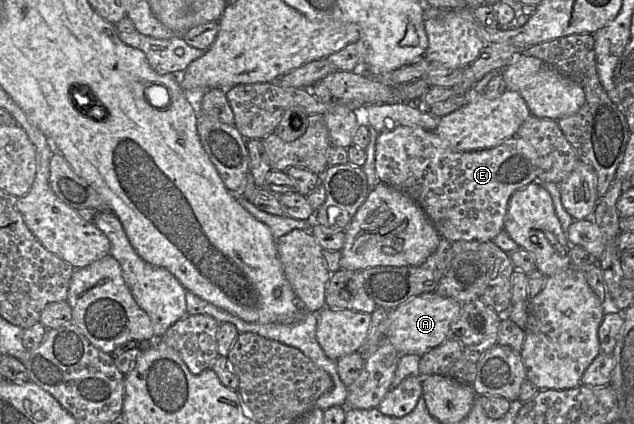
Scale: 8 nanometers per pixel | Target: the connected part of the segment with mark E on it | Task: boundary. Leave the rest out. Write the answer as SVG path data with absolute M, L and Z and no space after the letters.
M396 126L393 129L385 129L379 133L375 147L375 170L381 183L385 183L395 189L398 189L414 199L431 219L440 236L450 241L492 241L499 234L499 232L504 229L505 216L512 194L516 190L537 180L536 151L527 141L520 137L513 136L492 148L470 152L460 152L451 149L437 133L427 131L419 127L409 126Z

